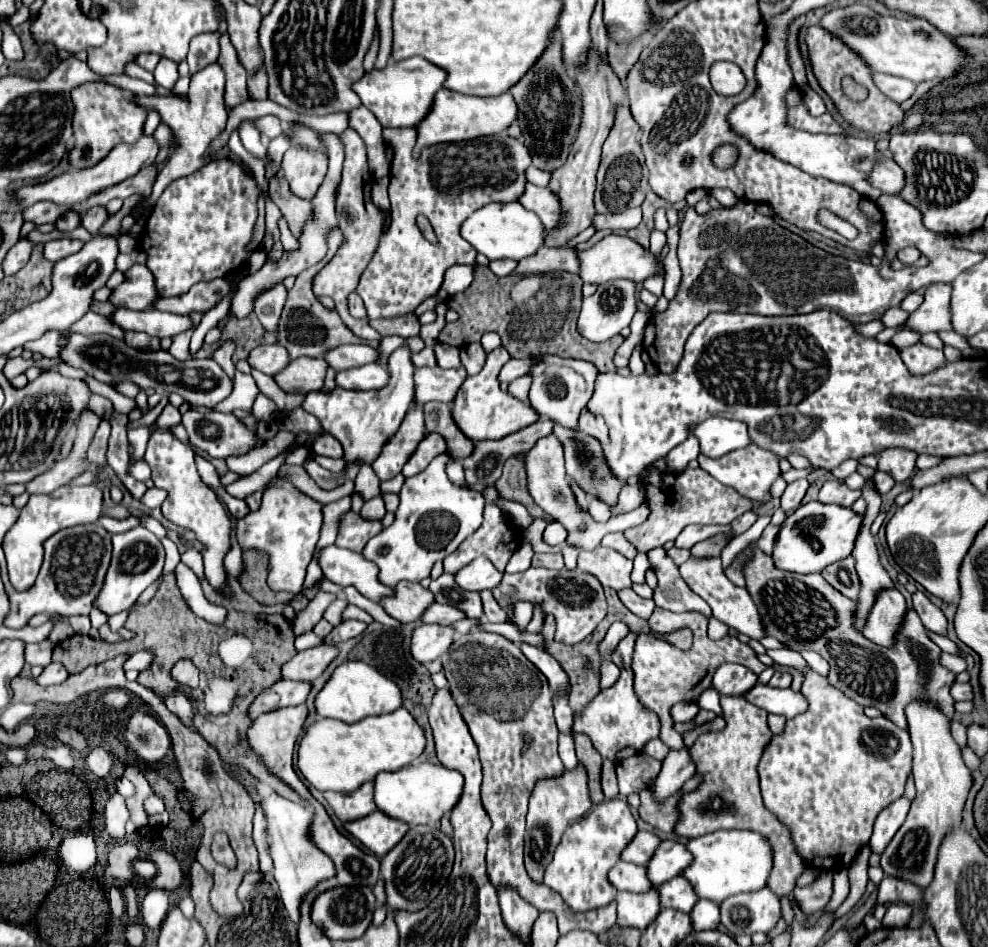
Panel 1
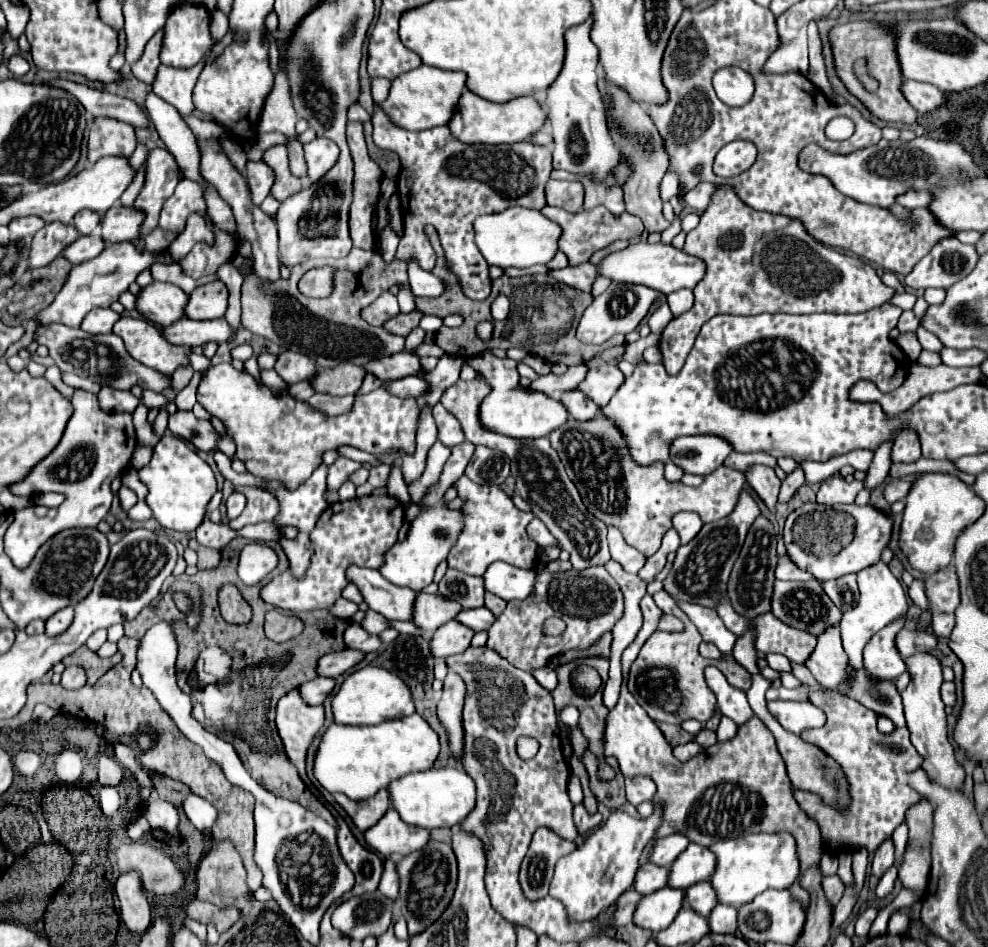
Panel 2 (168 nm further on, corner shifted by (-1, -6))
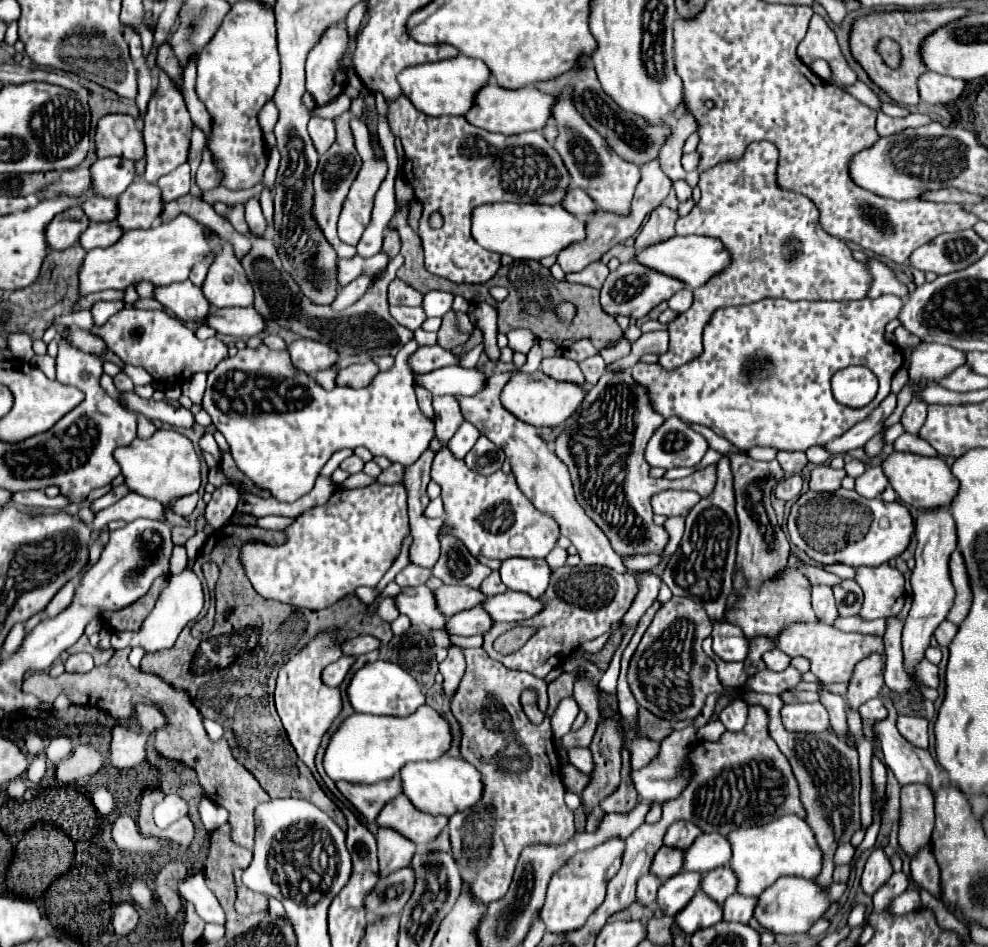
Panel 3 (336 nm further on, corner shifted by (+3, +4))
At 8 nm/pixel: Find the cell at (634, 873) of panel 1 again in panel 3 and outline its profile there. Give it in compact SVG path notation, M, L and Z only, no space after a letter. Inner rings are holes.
M662 846L650 866L650 874L658 876L660 880L666 880L668 876L674 876L676 872L682 870L682 852L678 848L668 848Z

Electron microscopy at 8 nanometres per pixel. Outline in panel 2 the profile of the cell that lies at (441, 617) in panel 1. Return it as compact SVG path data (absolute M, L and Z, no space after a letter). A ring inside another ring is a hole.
M482 606L482 608L476 608L476 610L462 610L456 616L456 620L466 624L468 628L480 632L480 630L488 630L492 626L492 622L496 622L496 616L492 612L488 612L486 606Z

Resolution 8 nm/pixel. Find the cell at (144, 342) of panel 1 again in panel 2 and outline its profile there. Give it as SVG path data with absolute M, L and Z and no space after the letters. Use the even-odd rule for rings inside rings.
M122 316L114 326L114 334L124 340L134 360L164 376L172 376L180 366L190 366L192 348L170 344L162 336L162 330L144 318Z

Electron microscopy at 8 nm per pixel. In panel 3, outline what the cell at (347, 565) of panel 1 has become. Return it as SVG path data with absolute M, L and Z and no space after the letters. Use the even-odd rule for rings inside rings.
M426 586L402 588L400 594L394 596L394 602L398 612L408 616L412 624L424 624L428 628L444 628L446 616L438 612L432 590L428 590Z

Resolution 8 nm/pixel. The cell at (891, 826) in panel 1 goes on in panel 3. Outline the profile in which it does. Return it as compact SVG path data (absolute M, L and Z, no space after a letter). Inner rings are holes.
M882 848L872 850L872 854L866 860L862 880L860 880L862 890L872 896L874 890L880 888L880 884L884 884L884 880L888 880L890 874L892 874L892 866L890 866L890 860L886 858L884 850Z

